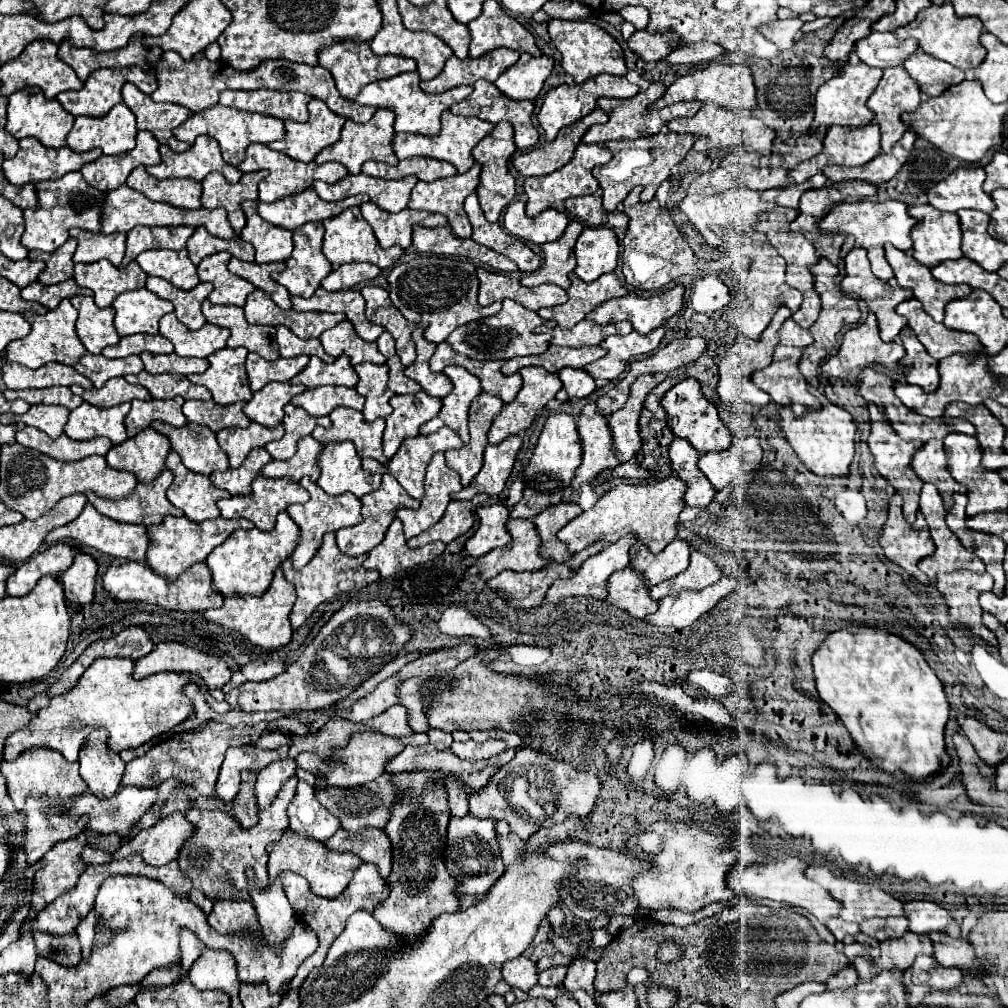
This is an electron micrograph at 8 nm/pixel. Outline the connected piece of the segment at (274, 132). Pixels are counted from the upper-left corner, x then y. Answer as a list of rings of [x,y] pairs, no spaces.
[[[213,106],[213,108],[207,108],[205,112],[197,112],[197,114],[191,114],[189,120],[185,124],[181,124],[181,128],[177,128],[175,136],[183,142],[189,142],[193,144],[195,138],[199,134],[207,134],[211,138],[215,138],[221,146],[221,152],[223,152],[223,158],[237,166],[243,158],[245,158],[245,148],[251,144],[251,142],[261,142],[261,144],[269,144],[273,140],[281,140],[285,136],[285,126],[279,118],[271,118],[271,116],[265,116],[265,114],[251,114],[251,112],[241,112],[241,110],[235,110],[235,108],[227,108],[227,106]]]

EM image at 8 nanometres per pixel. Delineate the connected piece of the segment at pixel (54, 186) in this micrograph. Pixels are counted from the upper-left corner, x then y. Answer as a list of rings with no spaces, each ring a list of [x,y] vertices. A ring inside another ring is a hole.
[[[67,172],[61,180],[49,180],[35,184],[37,192],[37,210],[23,210],[25,232],[21,236],[21,244],[27,250],[43,250],[53,252],[63,246],[69,238],[69,228],[77,226],[81,230],[99,232],[101,228],[101,200],[103,192],[89,186],[81,172]]]

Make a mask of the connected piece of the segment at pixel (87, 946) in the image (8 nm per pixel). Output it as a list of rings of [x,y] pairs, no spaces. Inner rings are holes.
[[[93,908],[81,924],[77,924],[75,932],[81,940],[81,946],[83,946],[83,954],[81,954],[81,962],[89,962],[89,954],[91,954],[91,942],[93,942],[93,936],[95,936],[95,926],[99,922],[99,912]]]

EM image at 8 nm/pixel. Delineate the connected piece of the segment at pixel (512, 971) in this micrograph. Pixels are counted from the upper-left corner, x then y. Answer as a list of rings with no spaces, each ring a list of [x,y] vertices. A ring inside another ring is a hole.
[[[519,956],[503,964],[503,978],[511,986],[517,986],[523,992],[529,992],[531,986],[537,982],[537,968],[529,958]]]

